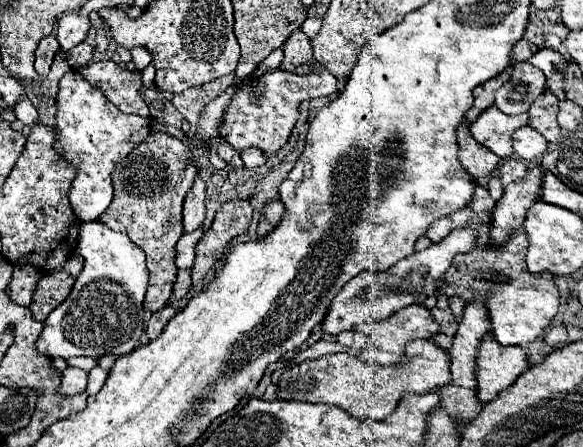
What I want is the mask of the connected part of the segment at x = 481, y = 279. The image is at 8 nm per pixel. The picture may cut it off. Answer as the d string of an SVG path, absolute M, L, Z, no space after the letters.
M483 187L475 189L473 203L461 211L451 213L449 217L437 219L429 225L427 237L431 243L441 241L447 233L455 229L463 229L463 225L479 225L479 245L471 249L471 253L463 253L463 257L455 257L451 263L451 269L439 279L437 291L445 293L447 297L459 297L465 303L473 299L483 299L485 307L489 311L493 335L499 345L519 345L525 347L527 343L535 341L545 327L553 323L553 317L559 309L559 291L555 287L555 281L551 275L533 277L527 271L525 265L525 253L527 253L527 233L523 233L523 227L515 229L513 235L509 235L507 243L495 245L491 241L491 213L495 209L495 201L491 199L489 191Z

